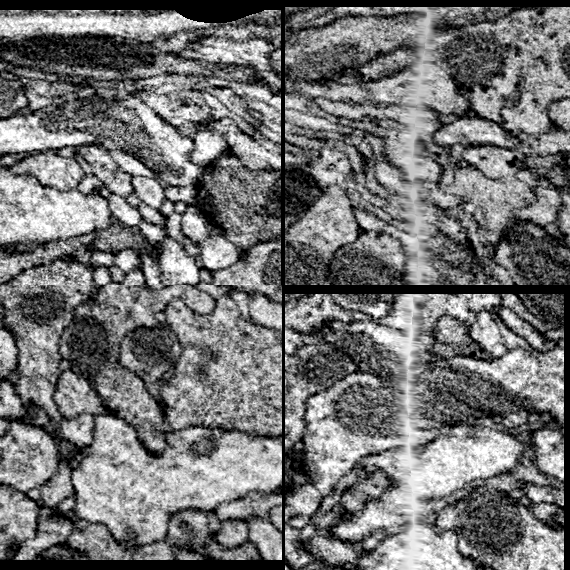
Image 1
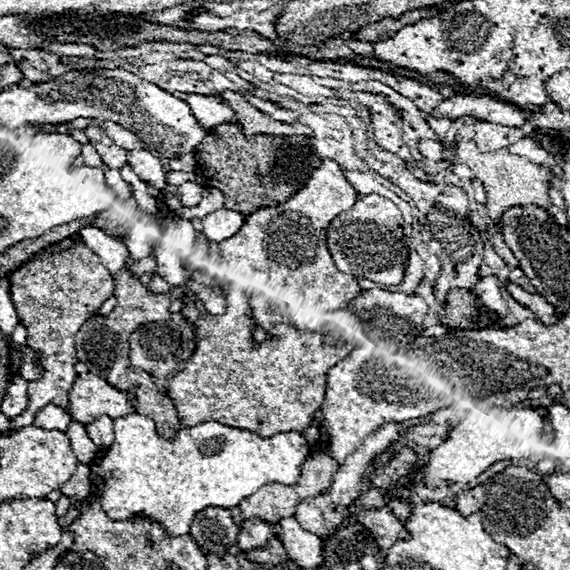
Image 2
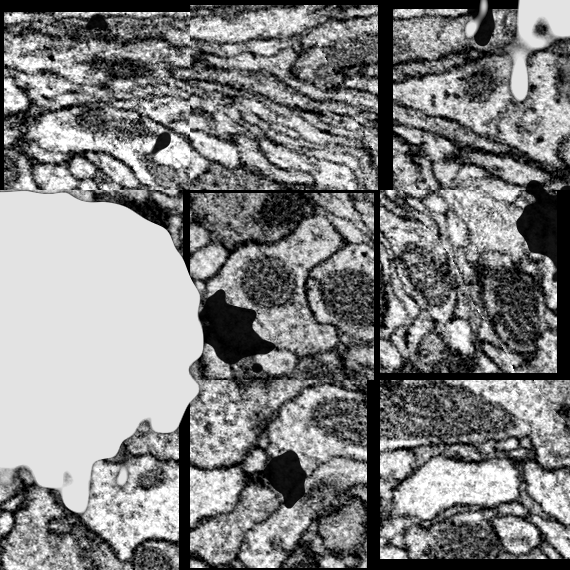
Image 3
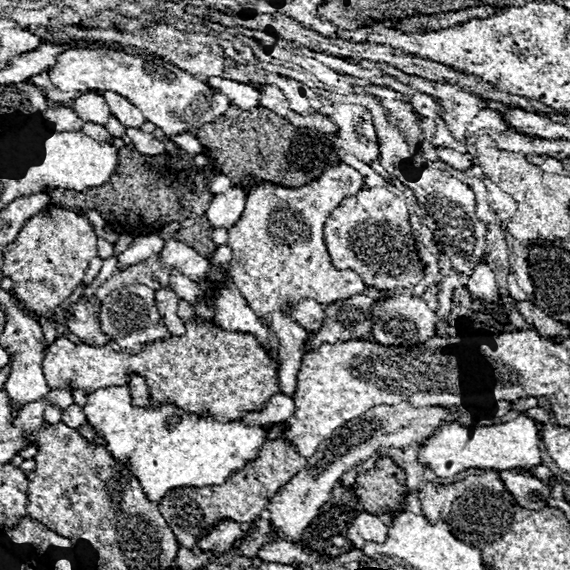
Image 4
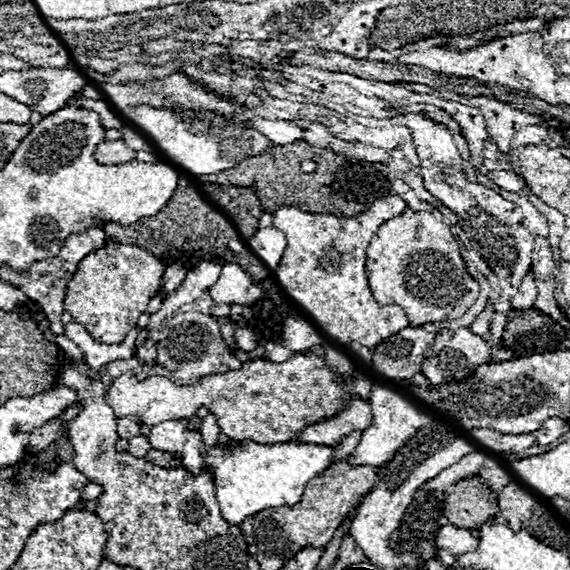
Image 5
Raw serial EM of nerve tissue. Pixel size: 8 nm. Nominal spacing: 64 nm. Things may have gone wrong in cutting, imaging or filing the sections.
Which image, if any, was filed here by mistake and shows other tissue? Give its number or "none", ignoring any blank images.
none

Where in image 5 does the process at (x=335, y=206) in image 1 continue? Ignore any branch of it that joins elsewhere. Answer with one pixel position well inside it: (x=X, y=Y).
(x=321, y=300)

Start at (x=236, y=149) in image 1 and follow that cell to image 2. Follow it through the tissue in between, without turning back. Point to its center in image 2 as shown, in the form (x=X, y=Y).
(x=251, y=122)

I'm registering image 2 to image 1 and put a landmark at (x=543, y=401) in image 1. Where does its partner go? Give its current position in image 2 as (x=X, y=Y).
(x=548, y=371)

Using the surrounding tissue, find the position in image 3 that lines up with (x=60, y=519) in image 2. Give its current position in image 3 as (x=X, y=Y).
(x=0, y=536)

